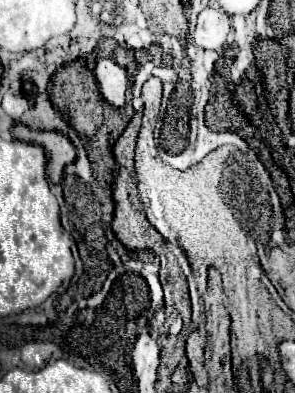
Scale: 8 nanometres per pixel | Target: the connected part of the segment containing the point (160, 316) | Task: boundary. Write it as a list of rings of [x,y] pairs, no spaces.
[[[164,303],[162,308],[156,311],[154,318],[150,322],[150,327],[151,330],[153,329],[152,333],[156,336],[156,340],[158,340],[160,327],[164,325],[164,321],[166,321],[166,303]]]

